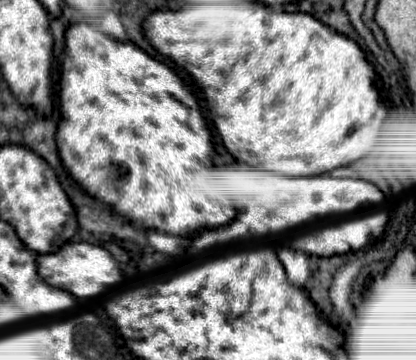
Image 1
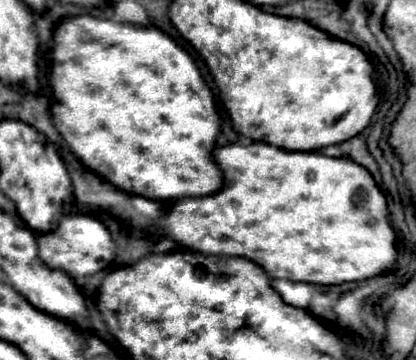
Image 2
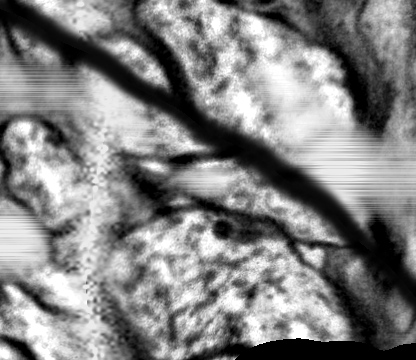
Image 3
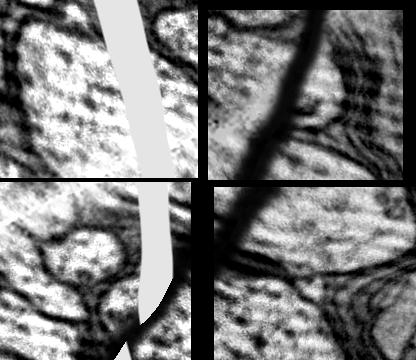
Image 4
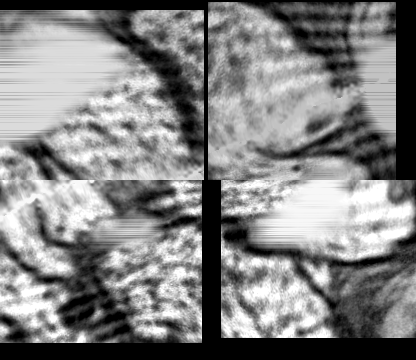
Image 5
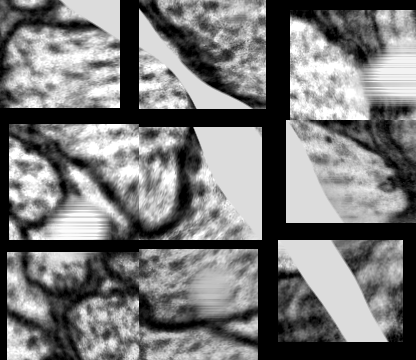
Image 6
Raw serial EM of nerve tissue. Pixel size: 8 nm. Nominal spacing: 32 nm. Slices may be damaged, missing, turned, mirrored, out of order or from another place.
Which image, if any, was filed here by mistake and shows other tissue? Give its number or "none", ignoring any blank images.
none

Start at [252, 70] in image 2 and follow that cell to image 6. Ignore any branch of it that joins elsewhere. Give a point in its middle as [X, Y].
[294, 75]

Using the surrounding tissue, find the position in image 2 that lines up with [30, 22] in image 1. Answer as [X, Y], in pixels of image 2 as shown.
[14, 26]

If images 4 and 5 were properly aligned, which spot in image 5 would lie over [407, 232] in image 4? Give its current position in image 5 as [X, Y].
[409, 219]

